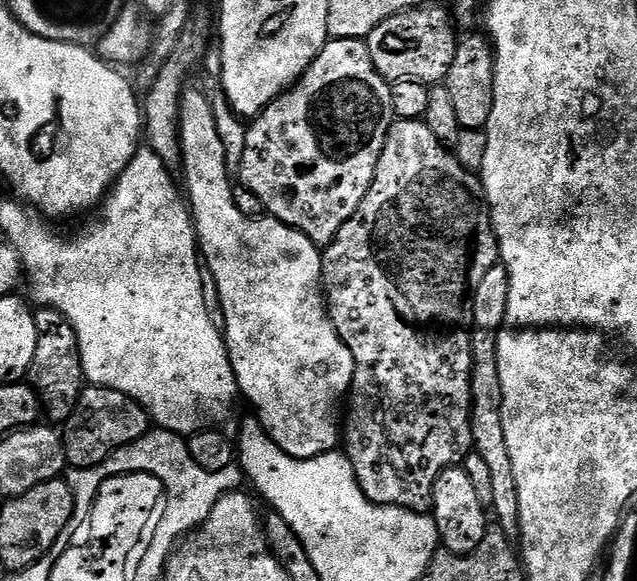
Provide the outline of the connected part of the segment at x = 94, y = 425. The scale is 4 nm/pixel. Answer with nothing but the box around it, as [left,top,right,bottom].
[61,387,152,470]

